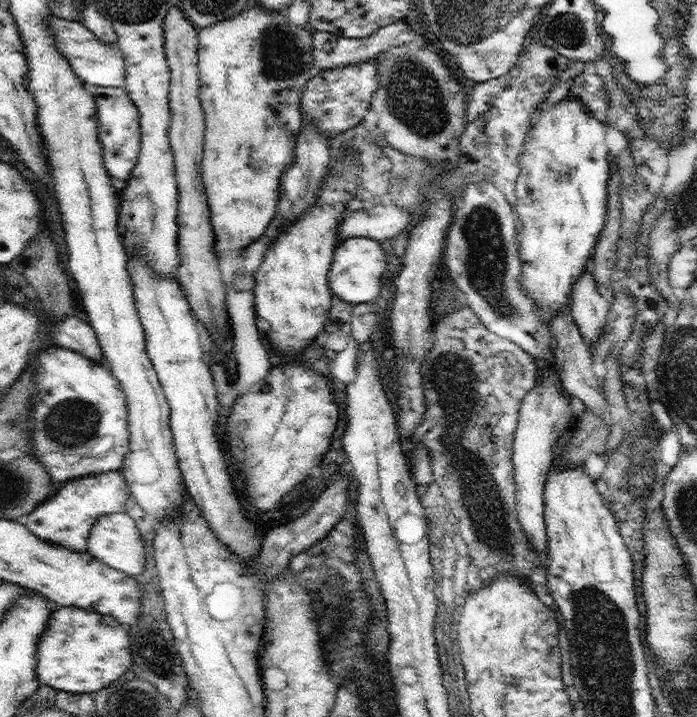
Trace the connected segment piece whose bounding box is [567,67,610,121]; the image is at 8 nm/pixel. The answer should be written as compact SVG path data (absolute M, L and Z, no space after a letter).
M591 67L574 78L574 82L567 92L568 98L581 98L584 108L598 120L606 121L606 112L610 107L609 93L605 89L598 73Z

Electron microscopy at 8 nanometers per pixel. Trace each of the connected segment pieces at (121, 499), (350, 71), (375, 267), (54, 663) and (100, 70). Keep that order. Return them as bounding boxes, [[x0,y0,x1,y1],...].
[[25,469,130,552],[300,58,378,138],[328,236,386,305],[38,608,132,692],[48,15,126,87]]

